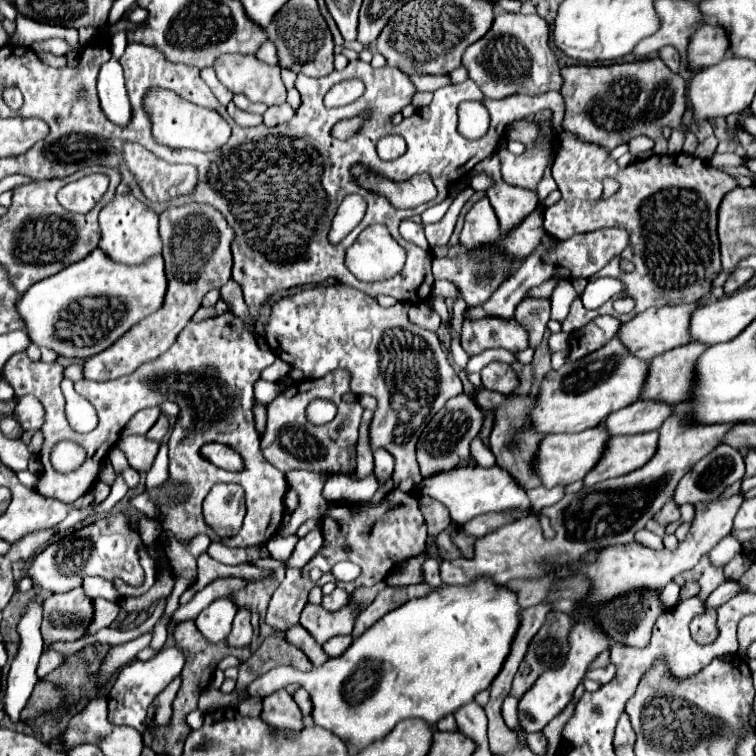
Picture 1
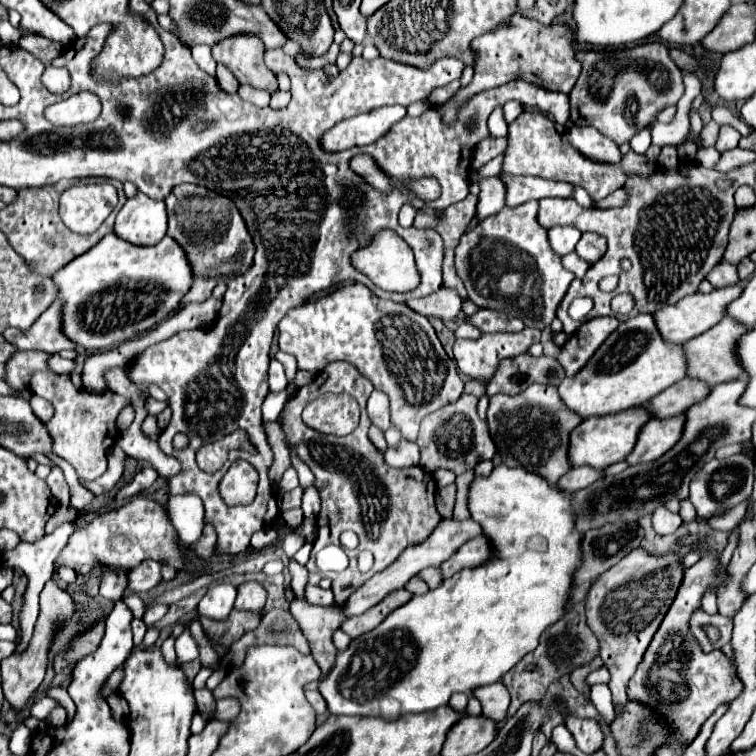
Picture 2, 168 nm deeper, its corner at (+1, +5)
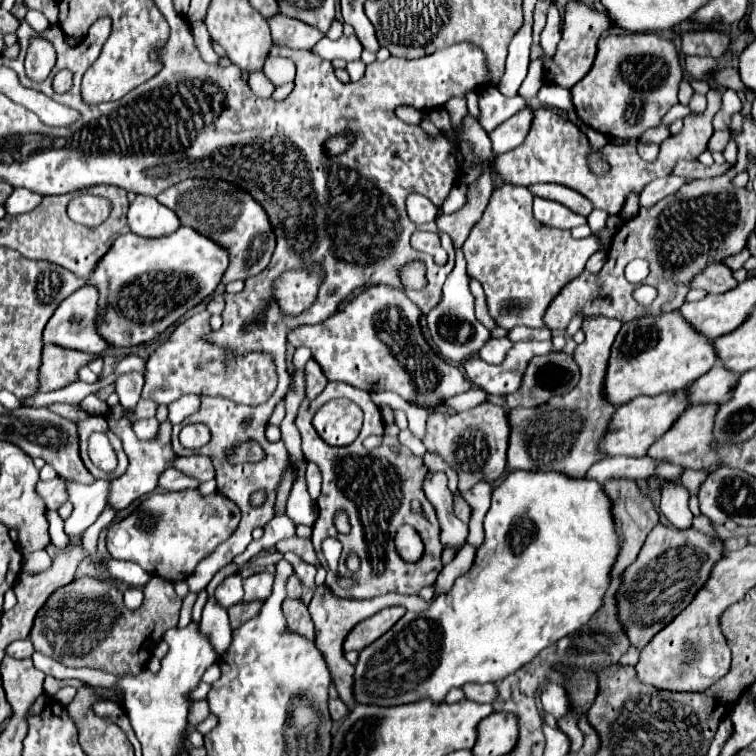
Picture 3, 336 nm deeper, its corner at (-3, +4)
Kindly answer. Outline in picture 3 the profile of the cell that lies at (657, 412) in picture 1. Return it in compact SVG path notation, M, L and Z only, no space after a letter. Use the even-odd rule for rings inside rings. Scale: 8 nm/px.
M719 362L701 378L697 378L687 388L689 404L721 404L731 396L731 388L735 388L735 380L739 376L731 376L725 368L719 368Z

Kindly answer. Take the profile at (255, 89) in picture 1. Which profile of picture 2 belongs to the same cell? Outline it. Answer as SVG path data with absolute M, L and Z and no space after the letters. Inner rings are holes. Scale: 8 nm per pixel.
M233 35L213 47L213 59L217 63L225 63L235 73L239 83L249 83L275 93L277 79L275 73L265 67L263 53L263 41L257 35Z

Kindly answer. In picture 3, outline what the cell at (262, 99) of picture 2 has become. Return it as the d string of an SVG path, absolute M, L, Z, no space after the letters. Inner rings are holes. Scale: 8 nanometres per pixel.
M251 72L247 82L249 82L251 90L253 90L259 98L271 98L271 94L273 94L273 90L275 90L275 86L265 78L263 72Z

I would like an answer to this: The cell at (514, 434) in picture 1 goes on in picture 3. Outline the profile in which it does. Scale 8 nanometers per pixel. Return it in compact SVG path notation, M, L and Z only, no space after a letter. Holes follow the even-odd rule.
M595 316L583 322L585 342L575 348L575 362L581 364L579 384L565 396L553 396L549 402L535 408L513 408L509 420L509 450L507 464L513 470L561 472L569 478L583 478L591 464L601 460L597 452L599 438L607 432L607 424L615 406L603 400L603 372L607 368L611 347L621 328L621 322L607 316Z

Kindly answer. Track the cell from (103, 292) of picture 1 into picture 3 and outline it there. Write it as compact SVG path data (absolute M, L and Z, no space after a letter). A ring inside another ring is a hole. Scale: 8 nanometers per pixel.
M187 226L153 240L131 232L119 236L85 280L87 286L99 290L99 304L103 308L103 320L97 318L95 324L99 336L115 348L153 340L187 310L213 294L227 264L229 258L223 248Z

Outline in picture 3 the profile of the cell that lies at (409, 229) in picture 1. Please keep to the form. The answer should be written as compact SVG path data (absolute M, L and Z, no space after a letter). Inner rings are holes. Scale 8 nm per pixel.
M411 194L407 198L407 214L415 224L425 224L437 216L437 208L425 196Z

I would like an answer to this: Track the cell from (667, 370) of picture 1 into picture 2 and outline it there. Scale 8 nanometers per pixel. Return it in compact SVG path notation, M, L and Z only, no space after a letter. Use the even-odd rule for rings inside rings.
M725 317L721 323L717 323L703 335L683 343L683 349L687 355L687 365L689 365L687 375L699 377L699 379L707 381L711 387L715 387L717 383L725 383L725 381L743 377L745 371L743 371L743 367L739 367L739 361L735 359L735 343L737 343L737 339L741 339L747 333L747 329L749 327L743 327L743 323L739 323L737 319Z

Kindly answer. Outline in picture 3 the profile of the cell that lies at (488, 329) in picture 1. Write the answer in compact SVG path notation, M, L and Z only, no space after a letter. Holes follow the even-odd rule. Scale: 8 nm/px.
M551 340L515 342L501 364L487 364L483 358L471 356L463 364L463 368L465 368L467 378L475 386L483 388L485 392L503 396L503 394L511 394L511 392L515 392L515 388L519 388L527 362L533 356L549 354L549 352L551 352Z

